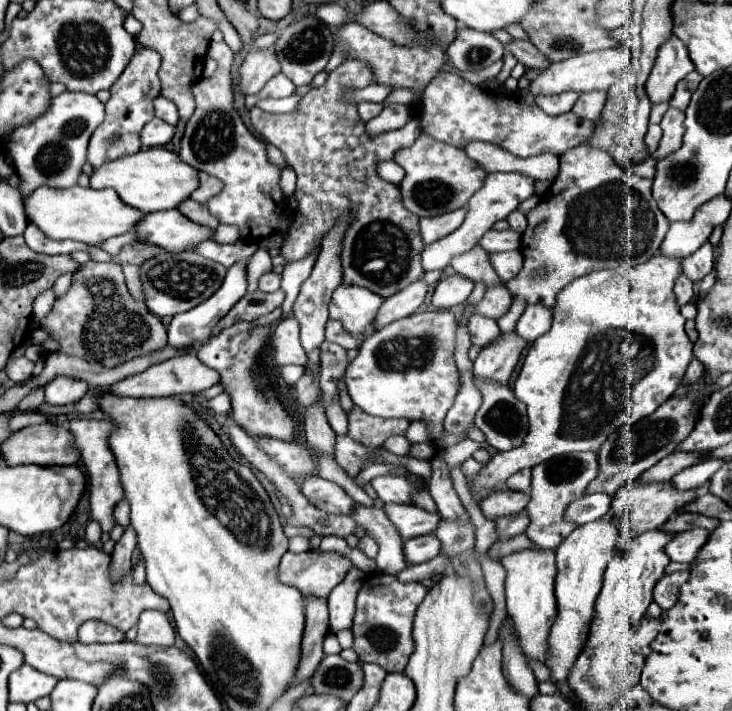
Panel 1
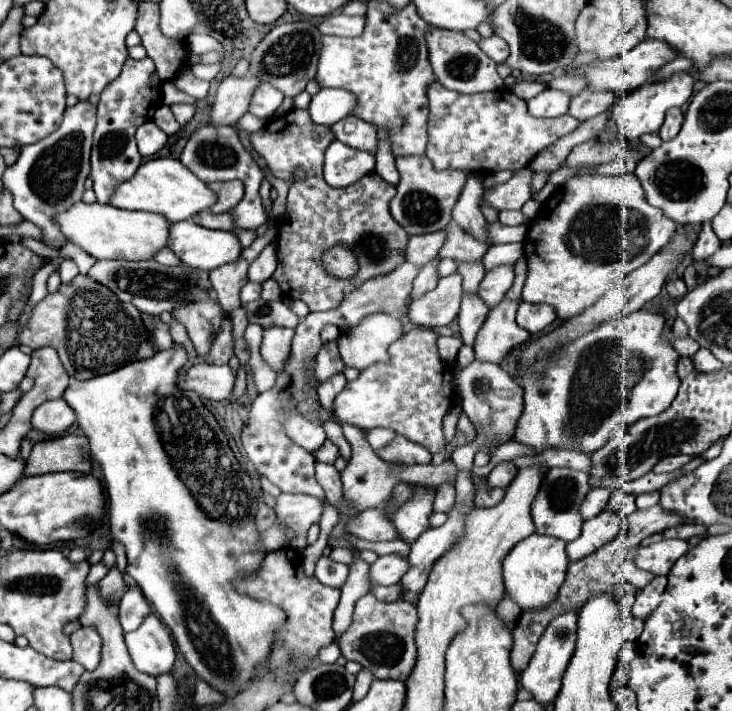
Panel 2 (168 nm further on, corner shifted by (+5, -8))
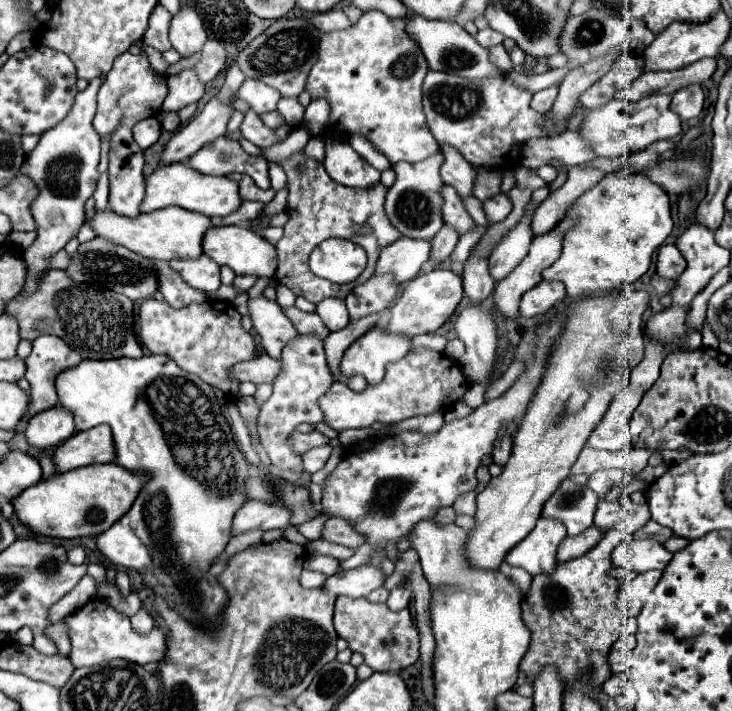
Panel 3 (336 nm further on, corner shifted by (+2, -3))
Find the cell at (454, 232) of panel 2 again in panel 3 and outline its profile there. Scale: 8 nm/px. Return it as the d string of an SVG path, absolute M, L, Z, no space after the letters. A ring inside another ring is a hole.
M444 185L442 187L442 197L444 197L444 209L442 209L444 223L450 225L452 229L456 229L458 235L464 235L464 233L472 231L476 227L476 223L468 215L468 211L466 211L462 199L458 197L456 189L452 189L450 185Z

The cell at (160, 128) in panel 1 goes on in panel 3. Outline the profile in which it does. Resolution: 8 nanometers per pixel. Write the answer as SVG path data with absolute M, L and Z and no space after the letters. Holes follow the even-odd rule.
M148 117L134 125L134 139L142 149L148 149L150 145L154 145L158 141L160 131L162 131L160 121L156 117Z

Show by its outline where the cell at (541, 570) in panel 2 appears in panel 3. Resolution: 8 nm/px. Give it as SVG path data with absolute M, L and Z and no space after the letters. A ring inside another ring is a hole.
M540 517L534 531L506 555L506 563L528 571L532 577L552 575L558 565L558 547L566 535L566 527L560 521Z

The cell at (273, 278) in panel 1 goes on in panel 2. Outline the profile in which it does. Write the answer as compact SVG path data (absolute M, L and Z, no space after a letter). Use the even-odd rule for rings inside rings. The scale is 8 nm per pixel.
M247 282L247 284L241 288L239 298L241 298L241 304L245 304L245 302L253 302L253 300L261 298L261 284Z

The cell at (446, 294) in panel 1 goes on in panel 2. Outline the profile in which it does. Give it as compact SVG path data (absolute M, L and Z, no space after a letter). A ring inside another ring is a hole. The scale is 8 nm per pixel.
M457 272L451 276L439 278L433 290L425 292L421 298L409 304L407 320L419 328L447 326L459 314L461 294L463 294L461 276Z

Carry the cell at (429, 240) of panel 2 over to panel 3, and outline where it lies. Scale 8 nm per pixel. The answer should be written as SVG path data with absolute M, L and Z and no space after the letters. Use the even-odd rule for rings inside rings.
M400 237L392 245L388 245L384 253L380 253L376 273L394 273L394 277L400 283L406 283L420 273L428 257L430 257L430 241Z

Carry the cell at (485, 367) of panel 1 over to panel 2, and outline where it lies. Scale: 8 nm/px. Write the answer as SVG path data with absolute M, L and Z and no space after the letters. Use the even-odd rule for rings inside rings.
M503 298L501 304L489 310L473 344L477 360L499 364L511 348L523 344L529 338L529 332L521 330L521 326L515 322L517 308L519 302Z

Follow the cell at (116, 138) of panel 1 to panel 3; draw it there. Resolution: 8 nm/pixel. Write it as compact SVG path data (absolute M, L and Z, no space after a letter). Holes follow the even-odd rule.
M126 51L114 61L112 71L106 75L106 81L98 91L98 113L94 117L94 129L100 135L100 139L108 137L108 207L120 215L136 217L140 213L138 205L144 199L144 155L132 137L132 127L146 117L158 115L166 99L166 93L166 75L152 69L146 53L134 55L130 51Z

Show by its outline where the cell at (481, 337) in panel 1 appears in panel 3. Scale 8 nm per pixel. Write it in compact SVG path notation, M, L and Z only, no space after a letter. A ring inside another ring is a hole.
M474 253L464 263L462 279L464 279L464 295L474 305L484 303L494 291L494 281L488 275L488 261L474 257Z

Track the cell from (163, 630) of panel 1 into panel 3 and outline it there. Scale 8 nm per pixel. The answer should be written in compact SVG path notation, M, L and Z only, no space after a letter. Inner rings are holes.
M102 599L88 601L82 609L68 615L66 621L70 627L70 661L74 663L74 667L92 667L112 659L126 659L138 665L146 665L152 661L160 663L168 651L168 637L160 627L154 627L150 633L142 635L132 629L130 619L126 615L114 611Z

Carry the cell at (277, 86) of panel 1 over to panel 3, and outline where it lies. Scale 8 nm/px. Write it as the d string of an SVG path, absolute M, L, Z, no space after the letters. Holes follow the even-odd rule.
M246 79L238 91L238 97L244 99L256 113L264 113L264 111L274 111L282 95L276 89L268 87L264 81Z

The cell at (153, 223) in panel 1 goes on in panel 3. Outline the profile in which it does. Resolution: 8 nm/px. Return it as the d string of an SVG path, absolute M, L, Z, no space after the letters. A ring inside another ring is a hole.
M210 227L202 239L204 255L216 261L218 265L228 265L236 275L256 275L272 277L276 271L276 249L260 235L246 227Z

